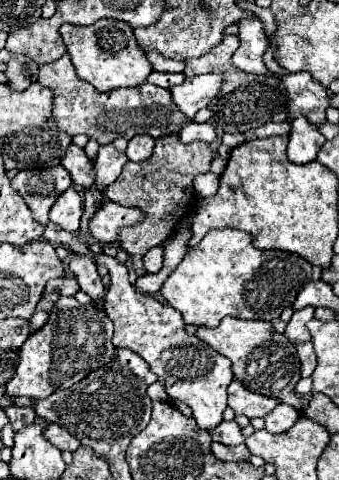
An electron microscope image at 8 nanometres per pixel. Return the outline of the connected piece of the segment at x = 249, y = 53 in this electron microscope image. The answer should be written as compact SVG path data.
M239 19L235 23L239 27L239 39L241 45L233 55L233 63L247 73L263 73L263 75L271 75L267 71L267 67L263 65L263 53L269 47L267 35L263 31L263 23L259 19Z

